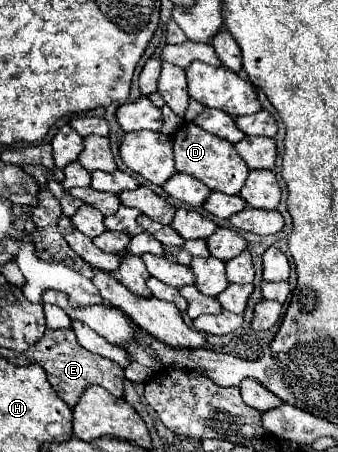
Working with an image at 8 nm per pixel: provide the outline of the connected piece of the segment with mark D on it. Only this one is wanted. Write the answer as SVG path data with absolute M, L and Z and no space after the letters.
M185 123L175 135L173 135L173 151L175 151L175 169L179 173L187 173L199 181L203 181L211 191L221 191L227 195L239 195L247 175L249 167L243 163L235 147L201 127L193 123Z

